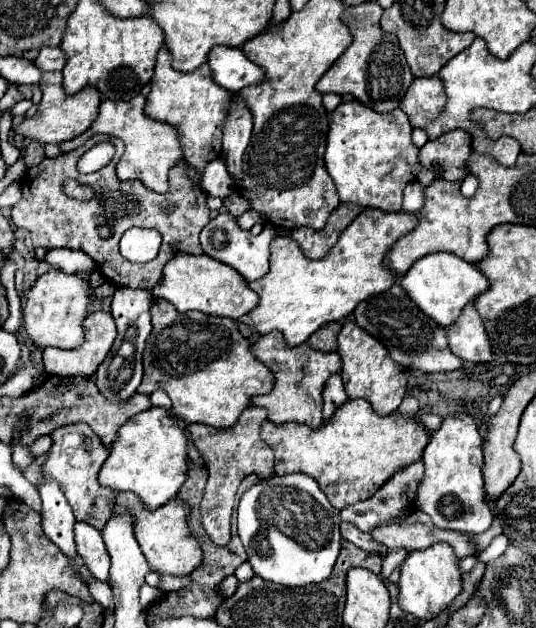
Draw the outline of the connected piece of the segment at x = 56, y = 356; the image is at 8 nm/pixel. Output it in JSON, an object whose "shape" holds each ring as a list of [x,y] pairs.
{"shape":[[[94,309],[88,313],[88,317],[84,319],[84,341],[80,345],[80,349],[56,349],[56,347],[46,347],[44,349],[44,367],[46,373],[50,375],[64,375],[64,377],[72,377],[72,375],[92,375],[96,371],[96,367],[106,359],[112,343],[116,337],[116,325],[114,325],[114,317],[110,311],[102,311],[102,309]]]}

